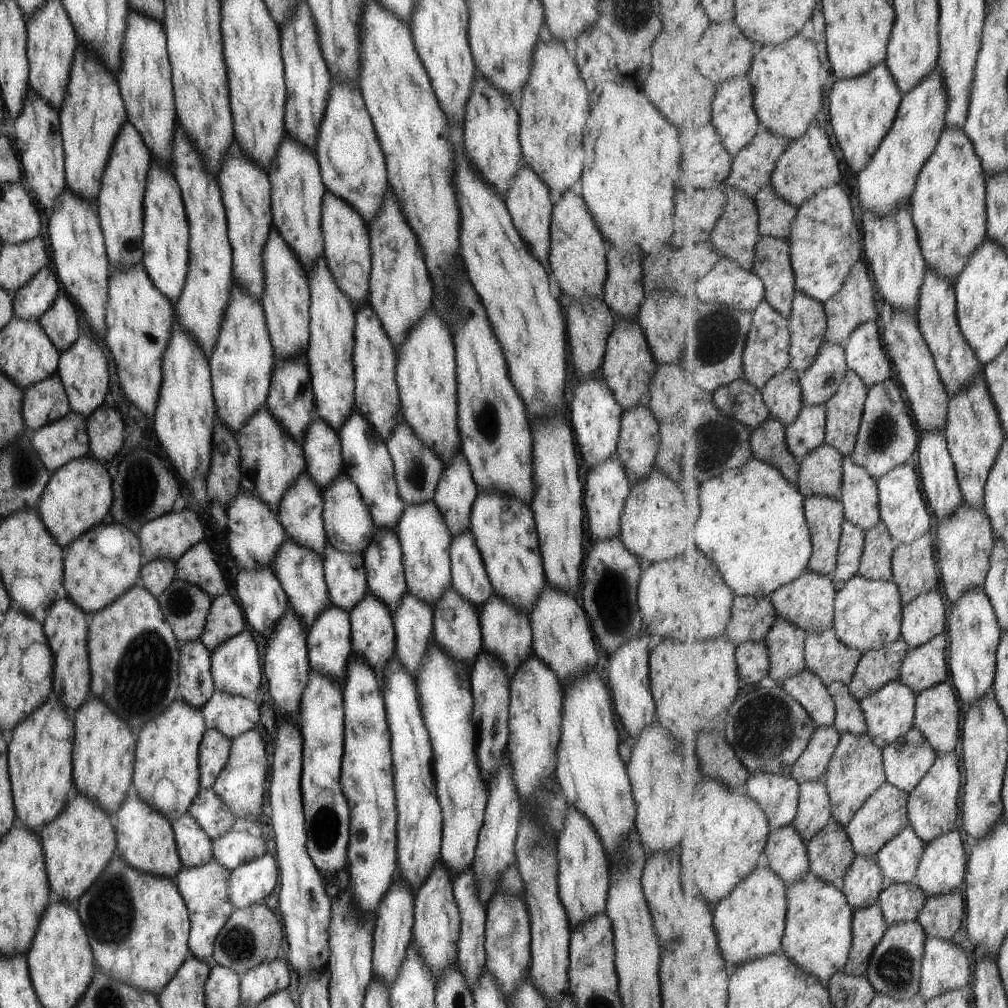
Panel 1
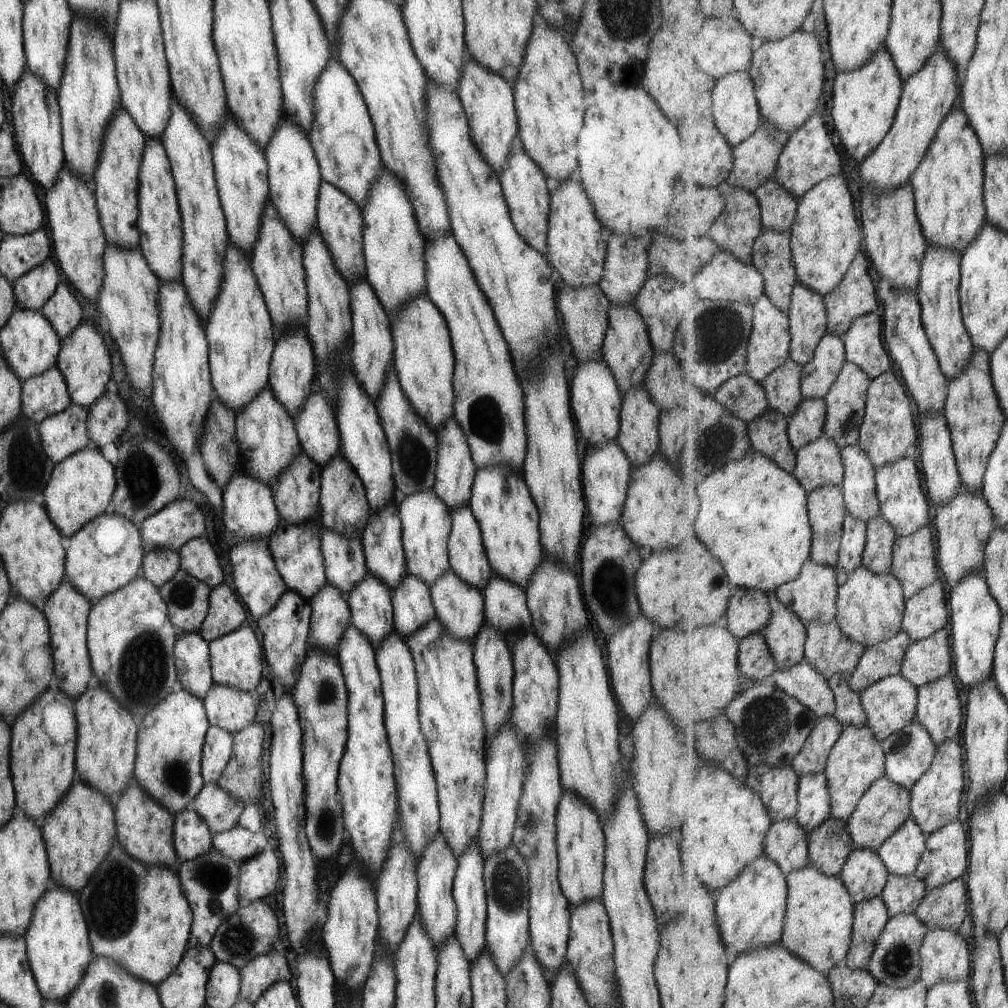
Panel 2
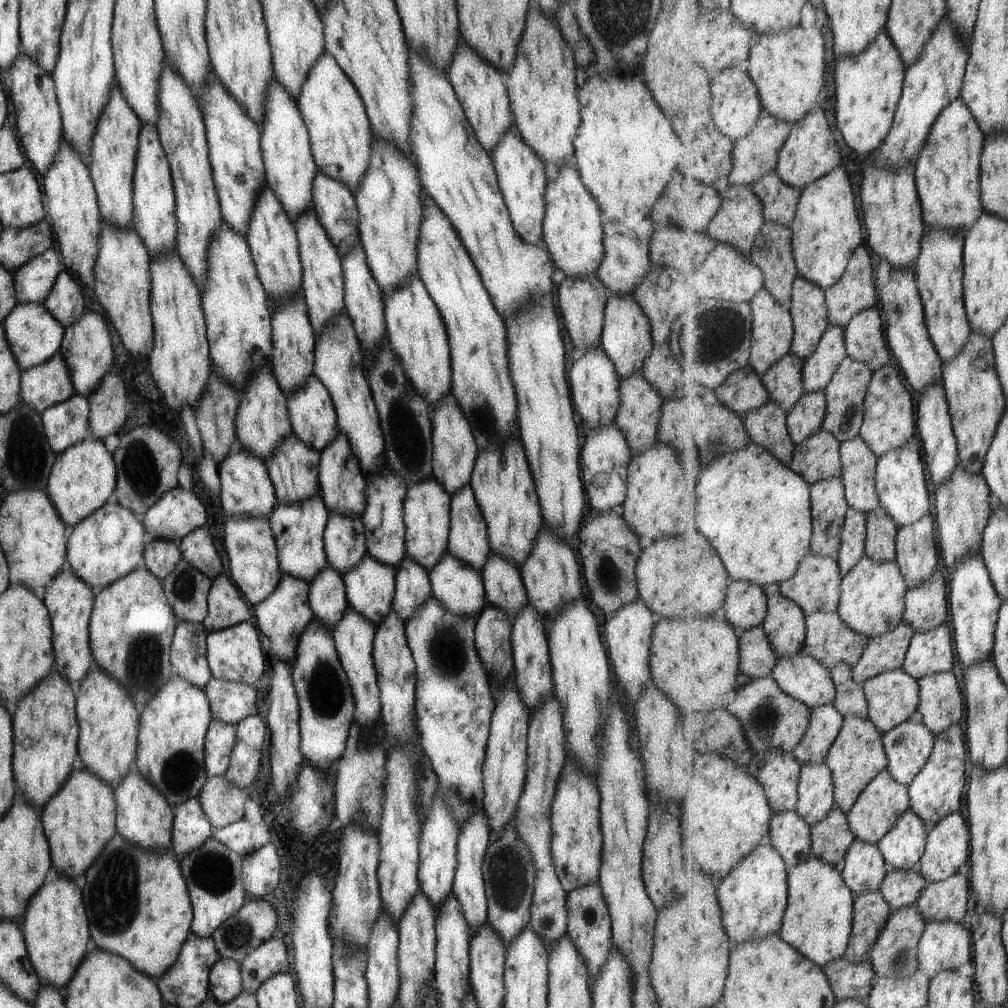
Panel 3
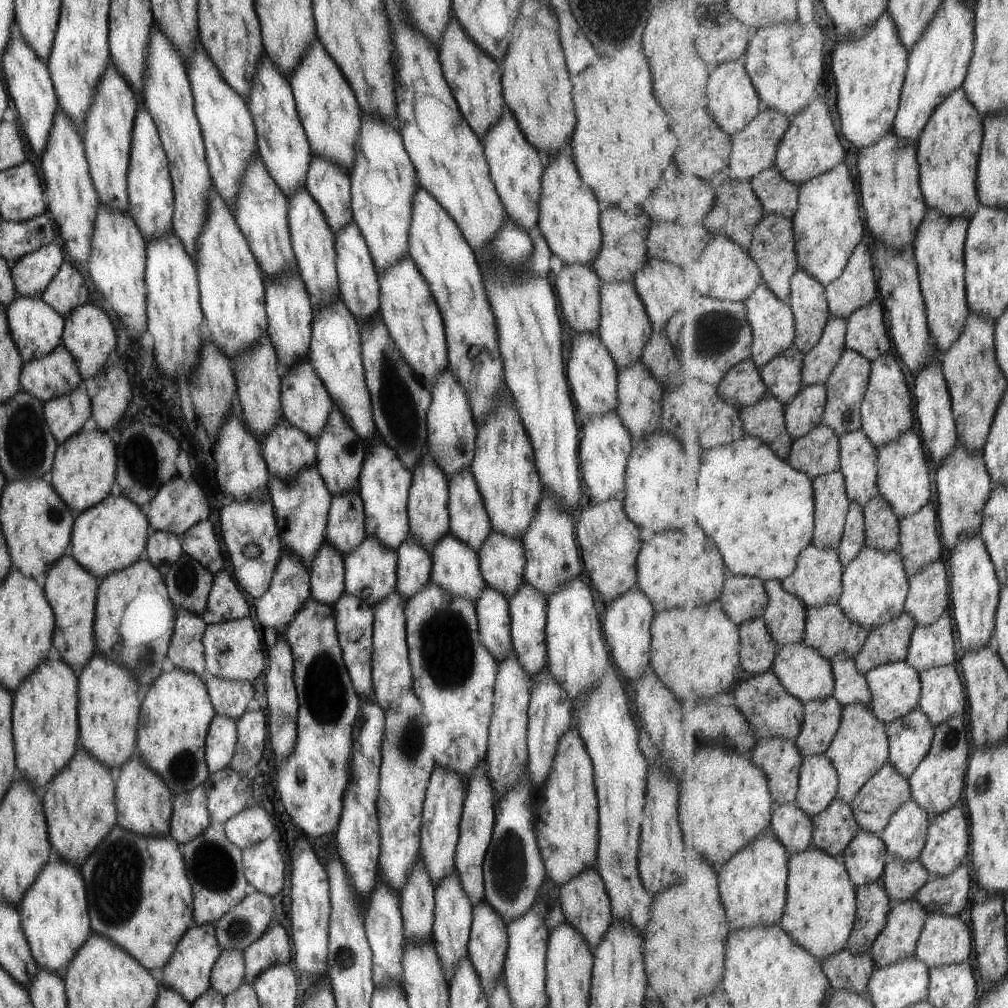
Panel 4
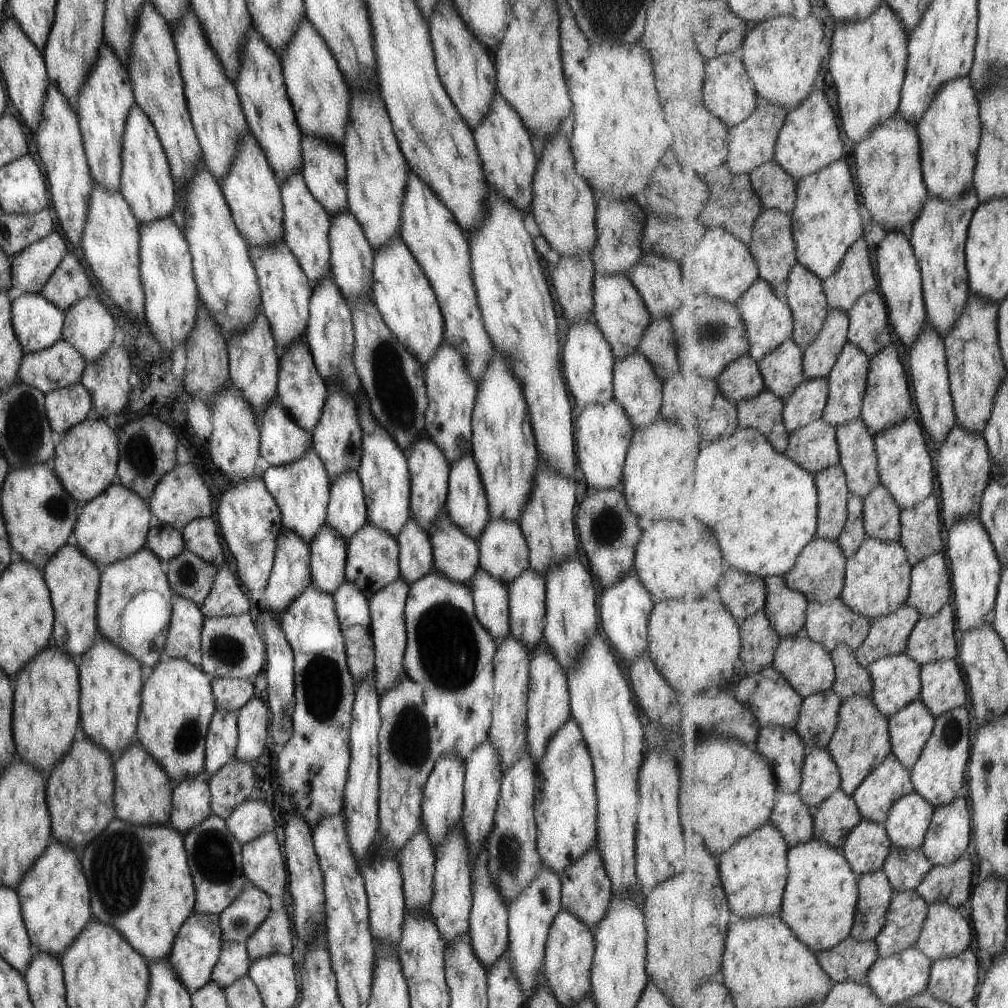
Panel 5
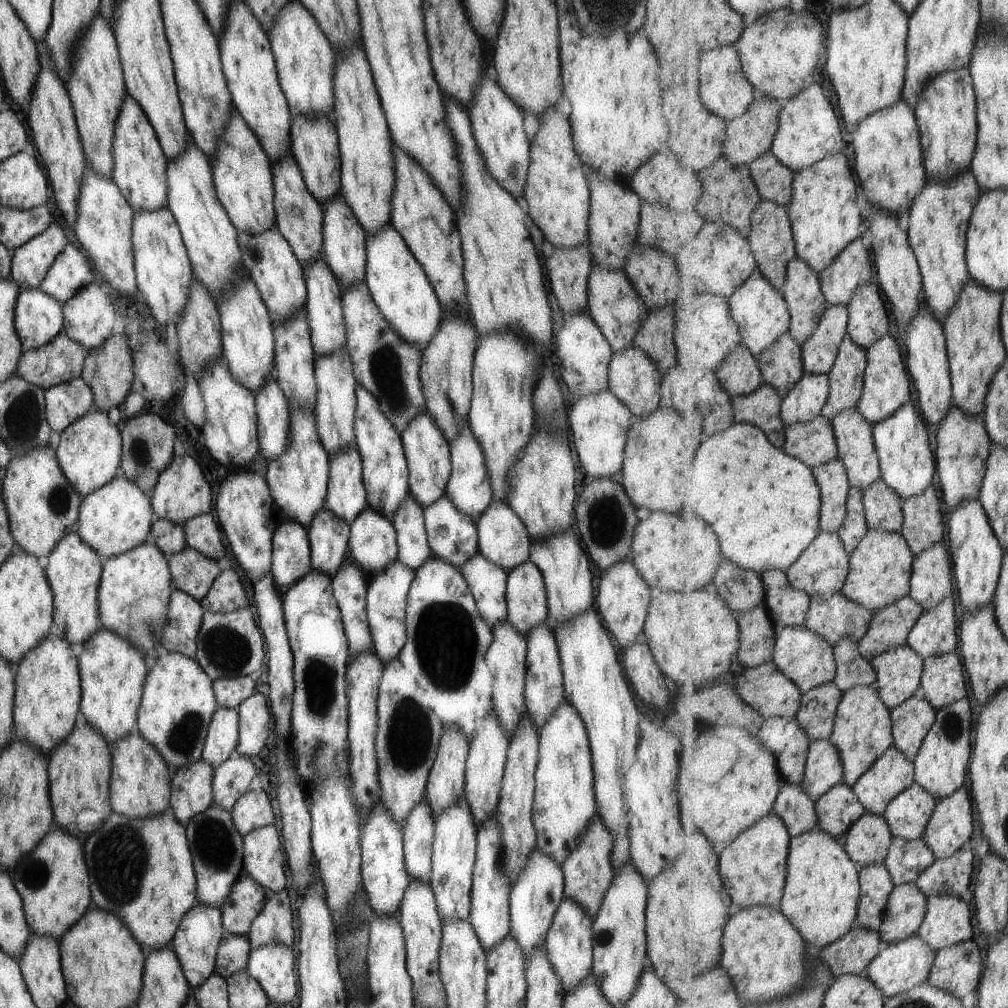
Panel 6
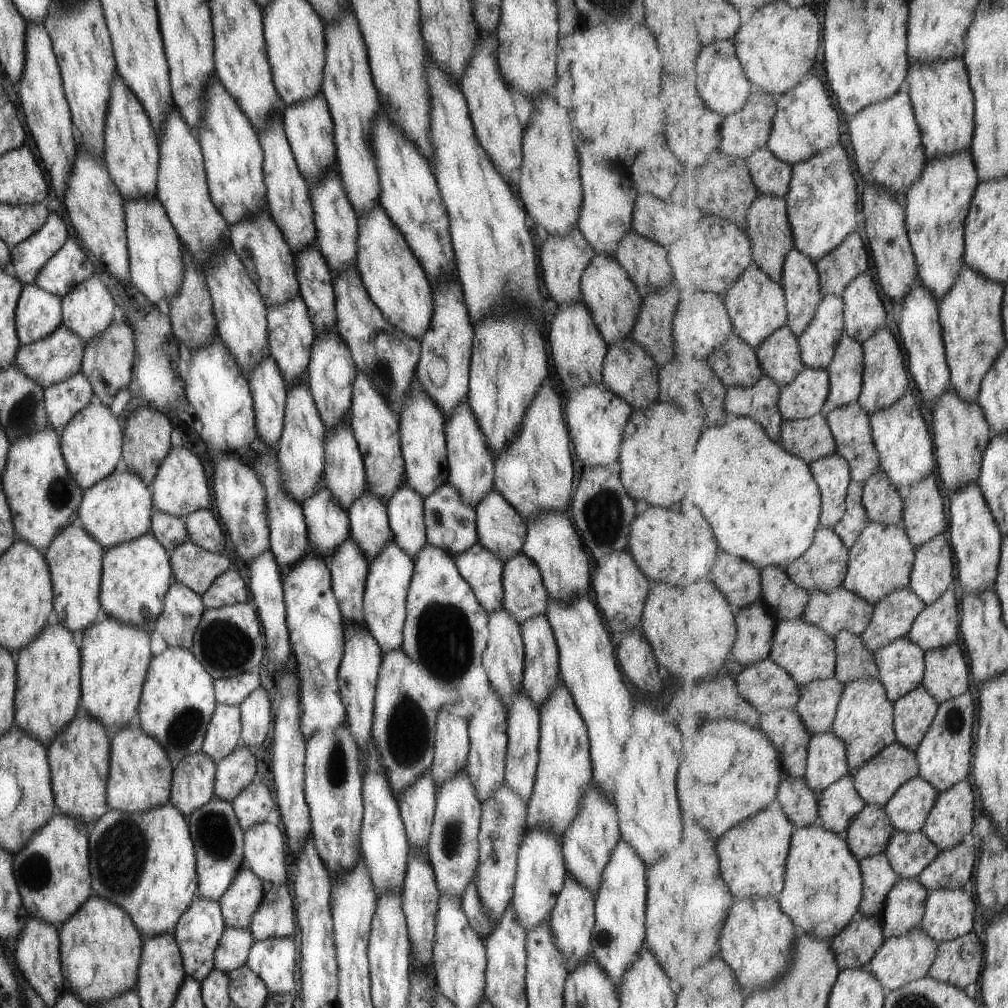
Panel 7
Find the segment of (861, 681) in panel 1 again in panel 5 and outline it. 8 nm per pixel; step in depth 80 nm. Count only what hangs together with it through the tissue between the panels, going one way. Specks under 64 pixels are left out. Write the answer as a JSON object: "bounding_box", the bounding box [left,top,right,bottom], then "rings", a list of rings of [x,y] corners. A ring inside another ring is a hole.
{"bounding_box":[856,604,922,669],"rings":[[[903,604],[897,612],[872,622],[870,635],[856,651],[859,664],[868,669],[885,656],[907,653],[908,643],[922,613],[911,604]]]}

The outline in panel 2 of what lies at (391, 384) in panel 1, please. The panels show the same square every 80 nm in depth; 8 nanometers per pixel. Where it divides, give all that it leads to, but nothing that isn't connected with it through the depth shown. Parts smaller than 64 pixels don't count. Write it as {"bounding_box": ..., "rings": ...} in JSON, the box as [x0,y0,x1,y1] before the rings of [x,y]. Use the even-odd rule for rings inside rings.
{"bounding_box":[349,280,393,400],"rings":[[[357,280],[355,286],[349,290],[349,302],[351,302],[351,322],[353,322],[353,332],[351,332],[351,366],[355,372],[357,382],[361,384],[363,392],[369,396],[369,400],[377,400],[381,392],[381,384],[385,380],[385,368],[389,368],[393,356],[391,356],[391,334],[389,334],[389,322],[387,316],[377,302],[371,286],[365,280]]]}

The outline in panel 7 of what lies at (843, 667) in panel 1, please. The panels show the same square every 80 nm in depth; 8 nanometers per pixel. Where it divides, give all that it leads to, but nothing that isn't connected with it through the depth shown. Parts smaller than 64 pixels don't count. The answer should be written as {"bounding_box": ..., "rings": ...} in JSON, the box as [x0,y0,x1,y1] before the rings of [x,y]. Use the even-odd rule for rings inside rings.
{"bounding_box":[803,586,874,639],"rings":[[[841,586],[830,595],[824,593],[821,589],[811,592],[810,604],[806,608],[806,614],[803,619],[809,624],[826,630],[827,634],[835,639],[843,631],[851,631],[856,635],[862,635],[870,627],[873,616],[874,604],[868,603],[860,596]]]}

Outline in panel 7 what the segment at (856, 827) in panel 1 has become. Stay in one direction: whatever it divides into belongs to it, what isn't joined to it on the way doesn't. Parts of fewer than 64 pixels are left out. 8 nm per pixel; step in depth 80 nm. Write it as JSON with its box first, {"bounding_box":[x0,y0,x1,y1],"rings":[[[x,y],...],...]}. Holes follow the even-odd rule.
{"bounding_box":[853,742,920,808],"rings":[[[899,742],[880,752],[879,756],[866,762],[853,774],[857,792],[867,805],[877,805],[885,808],[895,793],[910,780],[920,776],[920,764],[916,752],[908,749]]]}

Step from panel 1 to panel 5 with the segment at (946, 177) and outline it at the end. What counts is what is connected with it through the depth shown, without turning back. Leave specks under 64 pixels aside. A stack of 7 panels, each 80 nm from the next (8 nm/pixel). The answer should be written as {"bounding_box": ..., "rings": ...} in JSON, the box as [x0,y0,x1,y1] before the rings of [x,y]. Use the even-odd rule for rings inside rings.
{"bounding_box":[917,76,982,200],"rings":[[[970,76],[947,82],[929,104],[929,110],[917,127],[922,142],[925,184],[931,196],[941,200],[957,200],[967,188],[974,186],[974,172],[982,142],[980,106]]]}

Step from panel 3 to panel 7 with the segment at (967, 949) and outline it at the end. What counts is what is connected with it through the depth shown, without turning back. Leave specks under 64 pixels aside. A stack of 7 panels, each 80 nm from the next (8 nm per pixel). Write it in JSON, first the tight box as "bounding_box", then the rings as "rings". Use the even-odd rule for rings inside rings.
{"bounding_box":[920,889,977,944],"rings":[[[939,889],[929,891],[930,895],[926,900],[926,915],[923,917],[920,928],[939,944],[952,941],[969,933],[973,933],[973,922],[975,922],[975,912],[977,912],[977,899],[971,892],[964,889]]]}

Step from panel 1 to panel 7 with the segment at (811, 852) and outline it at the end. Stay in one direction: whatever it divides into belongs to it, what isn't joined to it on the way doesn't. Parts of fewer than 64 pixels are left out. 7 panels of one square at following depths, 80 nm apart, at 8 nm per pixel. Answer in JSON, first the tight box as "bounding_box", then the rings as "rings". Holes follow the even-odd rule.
{"bounding_box":[818,775,866,836],"rings":[[[847,775],[819,794],[818,822],[838,835],[845,836],[866,805],[857,792],[853,776]]]}

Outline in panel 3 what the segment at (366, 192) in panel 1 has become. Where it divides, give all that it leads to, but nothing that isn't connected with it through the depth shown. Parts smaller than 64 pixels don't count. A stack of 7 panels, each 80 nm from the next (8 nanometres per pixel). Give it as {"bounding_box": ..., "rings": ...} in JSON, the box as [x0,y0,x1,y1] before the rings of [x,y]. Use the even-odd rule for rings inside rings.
{"bounding_box":[297,54,371,193],"rings":[[[323,54],[307,74],[297,104],[309,132],[309,146],[313,148],[313,160],[319,172],[343,183],[353,193],[367,170],[371,130],[361,98],[329,54]]]}

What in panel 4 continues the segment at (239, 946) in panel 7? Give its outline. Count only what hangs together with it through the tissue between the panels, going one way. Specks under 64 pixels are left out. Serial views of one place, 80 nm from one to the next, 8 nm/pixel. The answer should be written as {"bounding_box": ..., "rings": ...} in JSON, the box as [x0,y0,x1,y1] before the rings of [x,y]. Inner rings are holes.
{"bounding_box":[209,949,244,998],"rings":[[[221,949],[211,967],[209,986],[223,998],[244,982],[243,955],[237,949]]]}

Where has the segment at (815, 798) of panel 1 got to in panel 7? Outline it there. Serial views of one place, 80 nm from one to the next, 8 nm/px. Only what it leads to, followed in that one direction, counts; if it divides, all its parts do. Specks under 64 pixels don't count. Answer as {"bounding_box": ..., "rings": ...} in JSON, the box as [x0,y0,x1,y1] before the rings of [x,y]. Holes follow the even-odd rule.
{"bounding_box":[806,732,850,794],"rings":[[[832,732],[810,740],[806,783],[816,794],[850,774],[846,744]]]}

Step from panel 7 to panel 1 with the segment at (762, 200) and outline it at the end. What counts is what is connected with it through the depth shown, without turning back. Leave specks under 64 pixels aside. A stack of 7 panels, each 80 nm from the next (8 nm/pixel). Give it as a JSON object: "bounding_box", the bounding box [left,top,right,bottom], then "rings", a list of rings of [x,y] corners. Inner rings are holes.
{"bounding_box":[754,236,796,319],"rings":[[[762,236],[754,258],[755,270],[766,285],[766,301],[788,319],[794,306],[796,274],[785,239]]]}

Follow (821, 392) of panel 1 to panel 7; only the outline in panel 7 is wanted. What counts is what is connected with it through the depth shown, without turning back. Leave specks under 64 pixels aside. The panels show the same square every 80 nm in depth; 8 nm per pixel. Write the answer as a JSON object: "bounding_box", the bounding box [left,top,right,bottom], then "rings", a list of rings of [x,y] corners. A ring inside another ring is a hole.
{"bounding_box":[798,296,845,370],"rings":[[[838,296],[823,297],[810,327],[798,337],[804,364],[812,369],[828,370],[845,332],[843,299]]]}

